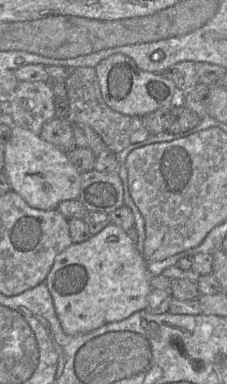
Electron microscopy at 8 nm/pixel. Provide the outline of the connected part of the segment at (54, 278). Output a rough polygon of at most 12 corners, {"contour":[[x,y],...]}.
{"contour":[[110,222],[44,282],[63,331],[146,310],[145,258]]}

